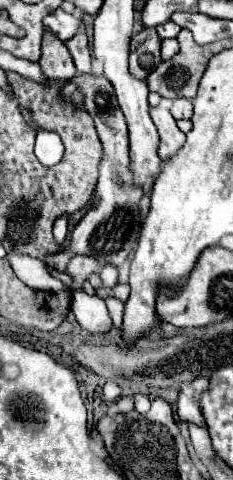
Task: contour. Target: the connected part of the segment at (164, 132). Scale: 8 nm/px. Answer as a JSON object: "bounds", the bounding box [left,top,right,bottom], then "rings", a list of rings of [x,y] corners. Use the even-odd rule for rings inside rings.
{"bounds":[151,107,185,159],"rings":[[[151,107],[151,119],[159,131],[161,143],[159,143],[159,155],[161,159],[169,159],[169,155],[175,155],[183,143],[185,143],[185,133],[177,127],[171,111],[161,109],[161,107]]]}

